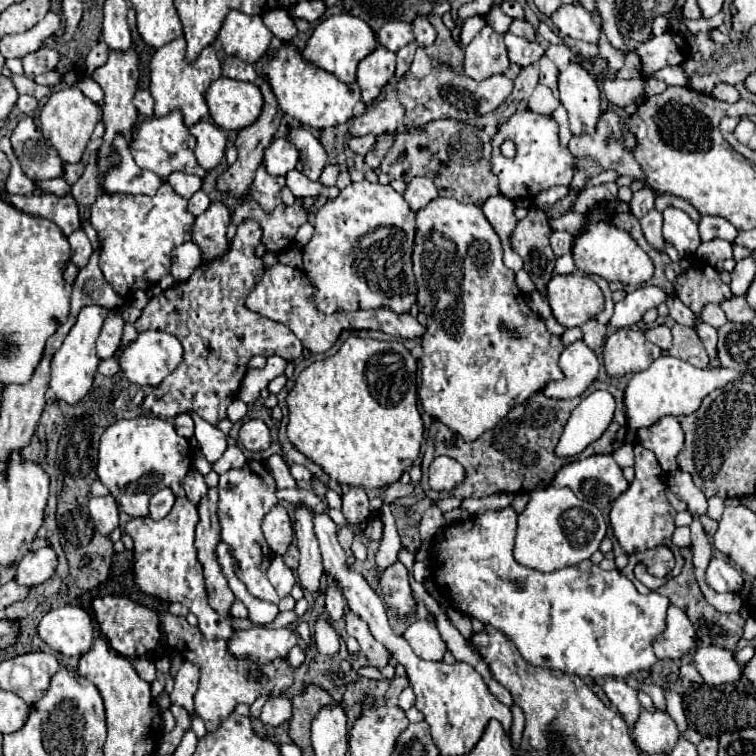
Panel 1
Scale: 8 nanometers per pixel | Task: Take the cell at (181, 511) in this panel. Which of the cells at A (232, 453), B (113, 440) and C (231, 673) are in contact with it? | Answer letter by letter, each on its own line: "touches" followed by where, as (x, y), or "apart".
A: apart
B: touches (140, 516)
C: touches (207, 638)

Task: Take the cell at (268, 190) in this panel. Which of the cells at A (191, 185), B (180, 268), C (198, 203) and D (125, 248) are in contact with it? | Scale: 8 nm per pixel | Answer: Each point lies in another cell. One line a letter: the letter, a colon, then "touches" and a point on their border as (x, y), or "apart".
A: apart
B: apart
C: apart
D: apart

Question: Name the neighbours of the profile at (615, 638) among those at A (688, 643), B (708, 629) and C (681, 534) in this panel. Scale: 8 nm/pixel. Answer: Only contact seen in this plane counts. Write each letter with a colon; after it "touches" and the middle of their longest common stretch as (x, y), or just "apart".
A: touches (660, 633)
B: touches (665, 595)
C: apart

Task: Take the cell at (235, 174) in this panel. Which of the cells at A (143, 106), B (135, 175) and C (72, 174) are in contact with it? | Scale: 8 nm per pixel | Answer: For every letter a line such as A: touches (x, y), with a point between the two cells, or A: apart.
A: apart
B: apart
C: apart

